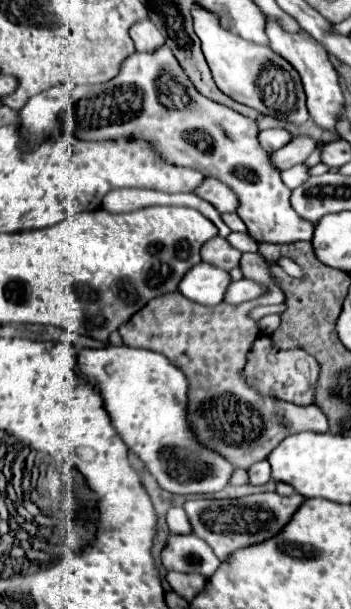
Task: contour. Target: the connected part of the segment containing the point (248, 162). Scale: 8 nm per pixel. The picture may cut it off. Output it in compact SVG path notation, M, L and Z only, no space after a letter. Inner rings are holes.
M167 44L159 46L153 52L133 52L127 60L123 60L121 70L115 78L111 78L105 84L95 86L73 86L73 84L59 84L43 94L33 96L23 108L19 116L21 134L29 140L37 140L39 136L55 136L63 132L63 126L67 120L75 122L75 134L83 140L117 140L117 138L145 138L149 140L167 162L195 168L203 172L205 176L215 176L223 182L227 182L239 196L239 210L237 214L247 226L249 236L255 242L269 242L269 244L293 244L299 240L311 242L315 224L309 220L303 220L289 202L291 190L281 180L281 170L271 164L271 154L265 152L259 144L259 128L257 122L231 110L229 106L223 106L193 86L191 80L187 80L187 74L179 66L177 58L173 56L171 48Z

